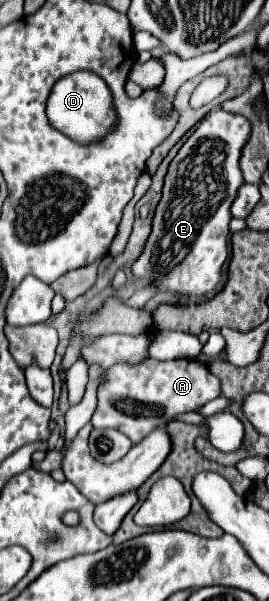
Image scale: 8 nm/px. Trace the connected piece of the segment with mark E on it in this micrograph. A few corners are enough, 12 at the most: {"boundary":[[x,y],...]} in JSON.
{"boundary":[[207,113],[169,163],[137,281],[225,285],[243,115]]}

